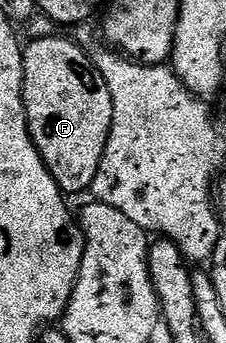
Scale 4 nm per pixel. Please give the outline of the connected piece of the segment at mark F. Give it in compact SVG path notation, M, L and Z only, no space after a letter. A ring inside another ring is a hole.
M60 37L34 38L23 47L24 107L32 142L38 148L50 176L54 176L58 188L65 195L72 196L83 190L84 193L91 191L94 176L98 176L98 168L102 164L102 156L106 152L106 144L112 131L114 104L110 88L96 70L89 51L71 37Z

